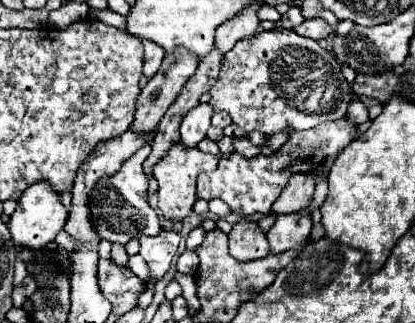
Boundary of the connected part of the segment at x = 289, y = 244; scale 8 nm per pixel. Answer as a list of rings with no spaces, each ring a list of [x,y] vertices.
[[[278,214],[274,226],[268,230],[268,242],[270,242],[270,252],[282,254],[286,250],[302,246],[312,230],[312,220],[310,216],[300,216],[300,214]]]

